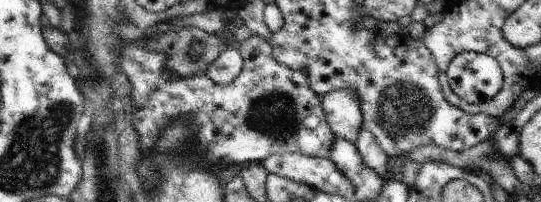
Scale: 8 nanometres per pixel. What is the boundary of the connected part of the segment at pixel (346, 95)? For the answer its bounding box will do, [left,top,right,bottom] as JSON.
[320,90,362,143]

